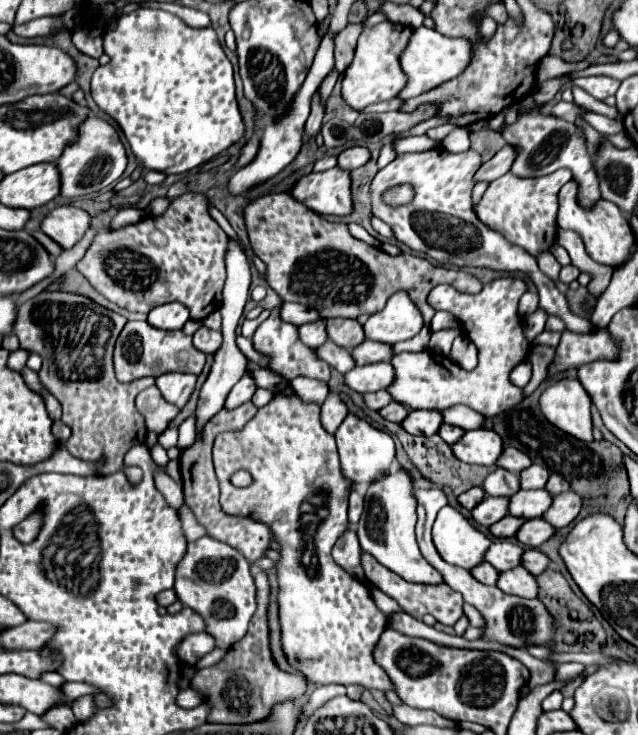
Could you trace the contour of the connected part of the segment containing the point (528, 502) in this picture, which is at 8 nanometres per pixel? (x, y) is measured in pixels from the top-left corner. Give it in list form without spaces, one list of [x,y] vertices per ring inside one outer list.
[[[519,490],[509,498],[509,514],[517,518],[539,518],[551,506],[553,496],[547,490]]]

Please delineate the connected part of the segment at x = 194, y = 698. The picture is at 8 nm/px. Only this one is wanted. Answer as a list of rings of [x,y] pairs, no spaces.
[[[191,688],[183,690],[183,692],[177,696],[177,706],[179,706],[179,708],[195,708],[195,706],[199,706],[199,704],[201,704],[201,694],[195,692],[195,690],[191,690]]]

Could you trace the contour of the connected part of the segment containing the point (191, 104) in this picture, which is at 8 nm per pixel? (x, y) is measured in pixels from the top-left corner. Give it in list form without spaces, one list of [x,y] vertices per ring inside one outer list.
[[[139,8],[131,14],[119,14],[109,24],[105,32],[105,54],[111,60],[95,70],[91,96],[101,110],[119,122],[133,154],[147,170],[181,174],[209,162],[243,138],[245,122],[235,100],[233,66],[213,28],[195,30],[169,12]]]

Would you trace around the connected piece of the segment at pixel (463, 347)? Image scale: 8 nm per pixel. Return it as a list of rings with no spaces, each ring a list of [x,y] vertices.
[[[459,334],[453,342],[453,348],[451,348],[451,360],[465,368],[465,370],[473,370],[477,366],[477,348],[475,344],[469,340],[467,334]]]

